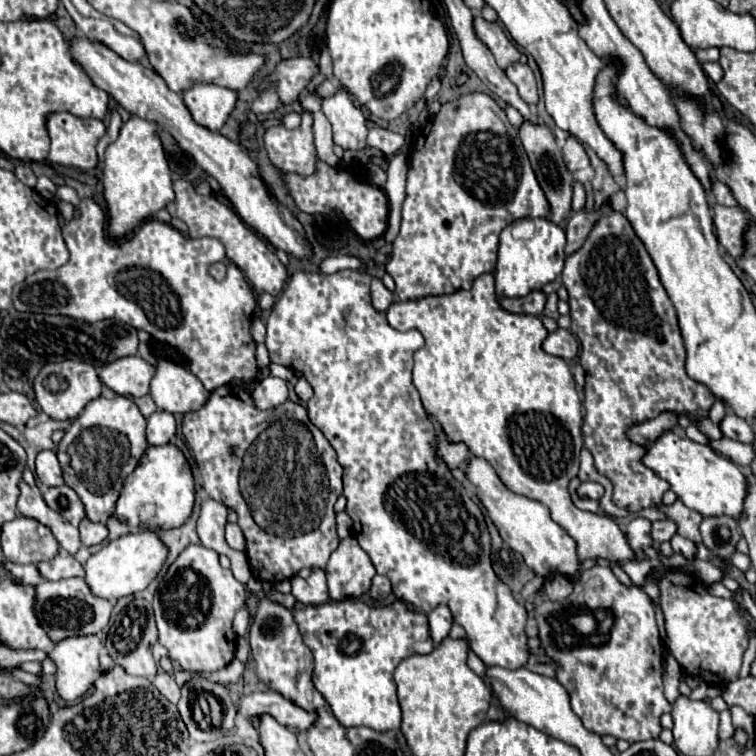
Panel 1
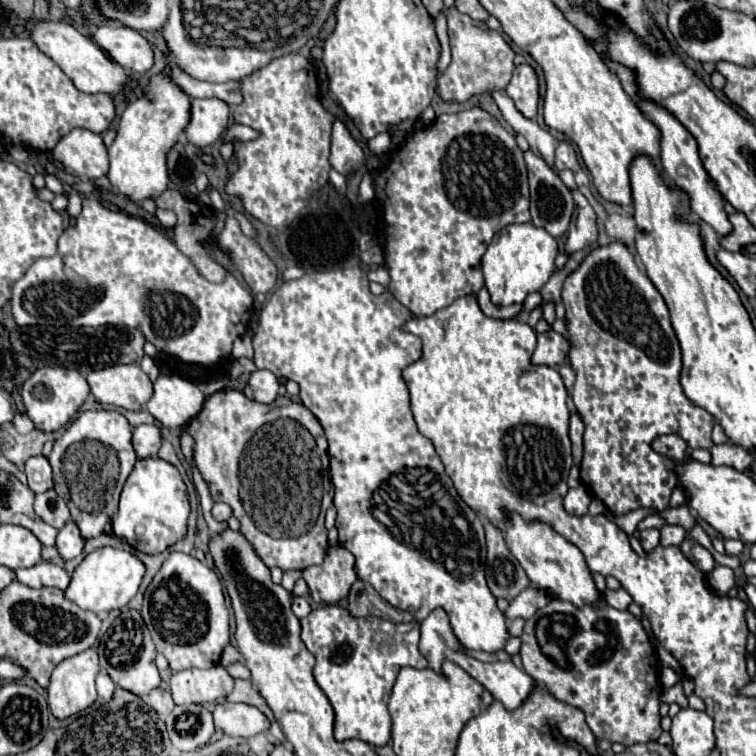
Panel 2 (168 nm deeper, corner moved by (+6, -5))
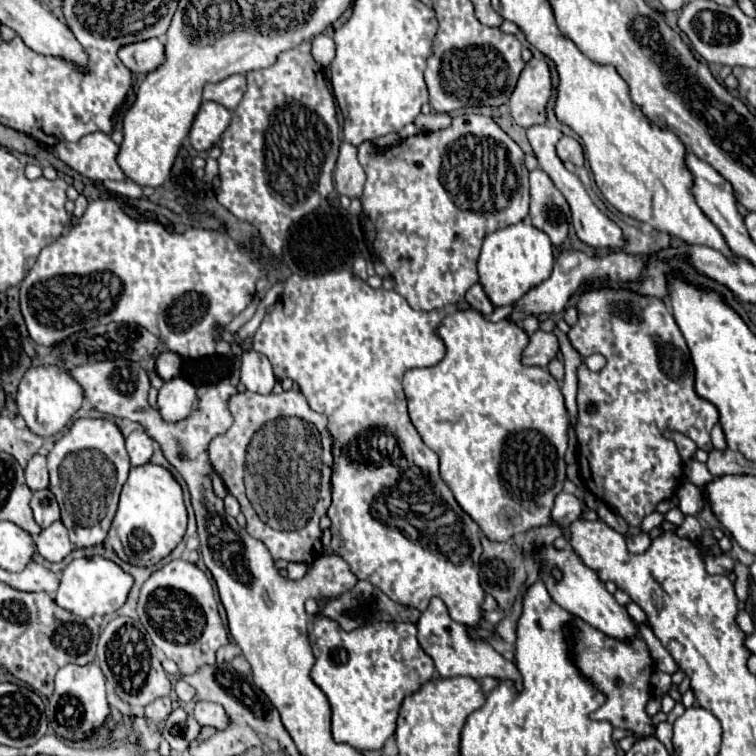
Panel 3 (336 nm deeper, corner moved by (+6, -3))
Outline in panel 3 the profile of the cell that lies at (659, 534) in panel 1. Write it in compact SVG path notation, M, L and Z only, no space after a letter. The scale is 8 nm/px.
M638 533L634 537L628 537L626 541L628 541L628 551L630 553L644 553L652 545L652 539L650 539L648 533Z

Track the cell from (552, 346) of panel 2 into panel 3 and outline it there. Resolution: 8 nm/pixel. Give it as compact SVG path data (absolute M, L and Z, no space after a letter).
M538 329L532 337L528 347L522 353L522 363L524 365L538 365L538 367L546 367L560 351L558 339L554 333L546 333L542 329Z

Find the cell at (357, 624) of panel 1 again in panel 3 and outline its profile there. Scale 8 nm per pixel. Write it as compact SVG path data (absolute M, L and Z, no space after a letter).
M316 613L312 617L312 631L308 633L310 645L316 657L312 667L312 681L324 691L332 707L332 735L338 743L348 743L358 751L382 749L386 739L394 735L400 703L406 695L414 693L424 681L432 679L434 663L422 651L416 639L414 623L372 623L358 627L356 631L344 631L338 623L332 623L326 615Z

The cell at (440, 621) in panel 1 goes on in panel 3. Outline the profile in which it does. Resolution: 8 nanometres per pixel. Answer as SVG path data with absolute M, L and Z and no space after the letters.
M434 597L430 601L428 609L420 615L418 623L420 623L420 631L418 631L420 647L426 651L426 655L432 657L434 667L440 673L440 677L458 677L458 675L468 675L474 679L494 677L498 681L514 681L516 691L520 691L520 671L518 671L516 663L504 659L500 653L496 653L488 641L470 639L466 627L450 619L442 599Z

